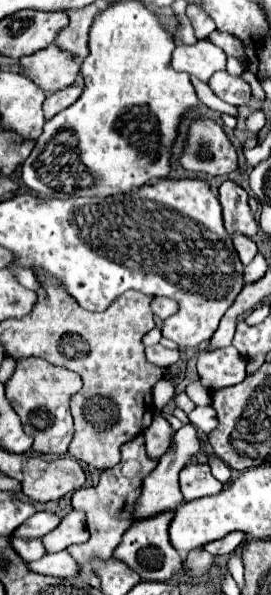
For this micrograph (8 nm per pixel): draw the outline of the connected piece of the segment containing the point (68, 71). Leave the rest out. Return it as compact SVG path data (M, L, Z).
M54 44L22 58L20 64L32 82L36 82L42 90L52 92L70 86L80 70L80 60L74 60L72 54L58 50Z

